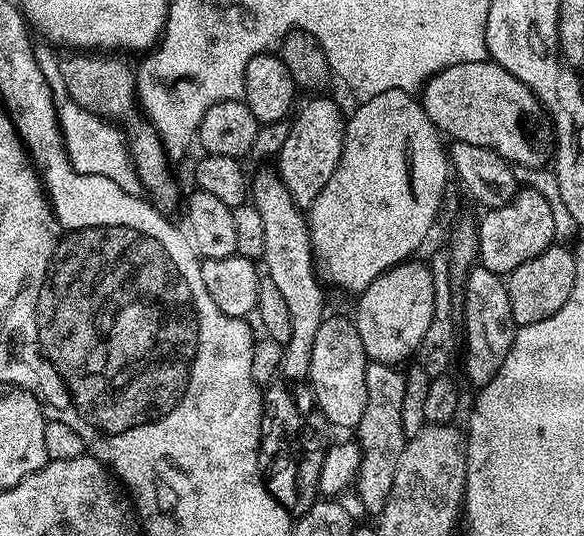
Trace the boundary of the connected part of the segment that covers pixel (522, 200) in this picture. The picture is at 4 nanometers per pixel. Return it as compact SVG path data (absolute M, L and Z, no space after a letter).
M522 187L507 202L484 213L481 224L476 225L477 254L480 267L491 270L502 278L508 277L523 262L531 262L543 250L554 247L553 235L557 232L557 216L549 200L537 188Z

